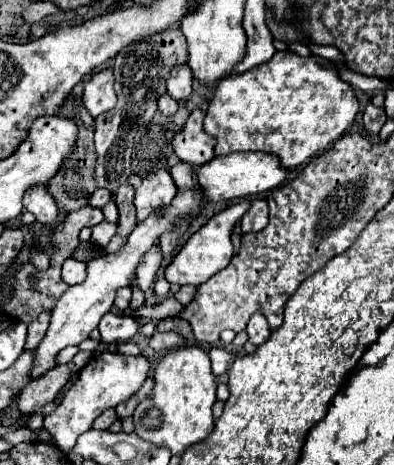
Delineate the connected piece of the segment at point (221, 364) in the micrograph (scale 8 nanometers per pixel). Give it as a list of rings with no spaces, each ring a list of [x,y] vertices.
[[[213,347],[209,351],[209,357],[211,357],[211,363],[213,363],[213,373],[219,377],[221,373],[227,371],[229,363],[231,363],[231,355],[223,349],[223,347]]]

